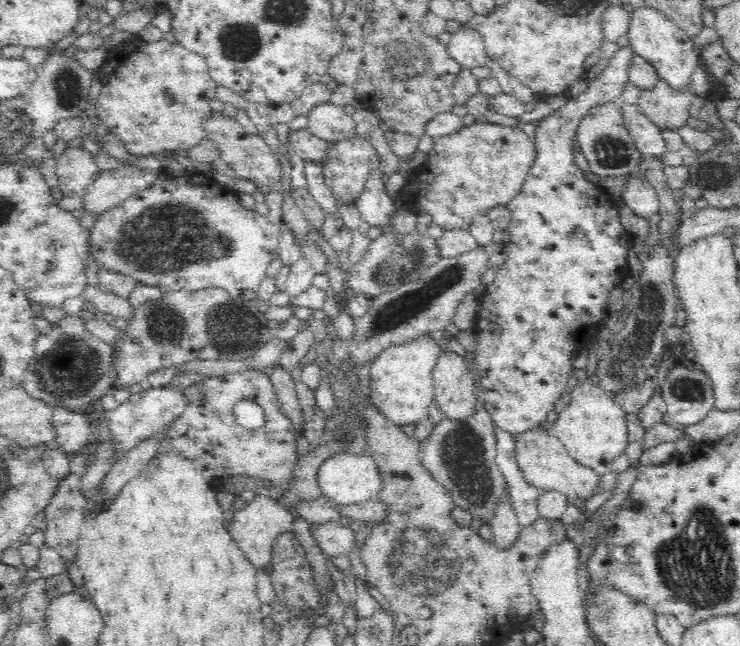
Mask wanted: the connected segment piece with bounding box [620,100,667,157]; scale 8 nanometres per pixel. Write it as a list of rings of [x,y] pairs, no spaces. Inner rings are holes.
[[[622,100],[624,124],[632,135],[638,150],[644,156],[660,157],[667,151],[662,129],[639,111],[637,104],[626,104]]]

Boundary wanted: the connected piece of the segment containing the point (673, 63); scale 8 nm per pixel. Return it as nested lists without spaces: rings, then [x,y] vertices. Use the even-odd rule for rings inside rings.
[[[635,7],[631,13],[628,35],[633,51],[652,63],[660,80],[668,83],[677,94],[695,96],[692,75],[700,64],[699,49],[694,47],[693,38],[689,38],[672,19],[664,17],[662,11],[648,7]]]

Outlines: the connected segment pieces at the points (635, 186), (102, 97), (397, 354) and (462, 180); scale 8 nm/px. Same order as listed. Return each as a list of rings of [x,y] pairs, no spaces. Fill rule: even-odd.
[[[632,178],[625,190],[622,190],[622,199],[634,214],[645,219],[659,212],[661,205],[654,186],[646,179]]]
[[[135,38],[124,42],[123,45],[113,48],[108,62],[104,64],[104,70],[101,69],[100,81],[103,83],[103,88],[95,105],[97,116],[104,122],[108,132],[120,137],[131,157],[148,156],[165,150],[187,151],[206,138],[207,129],[204,122],[215,114],[210,102],[217,99],[219,85],[212,80],[206,59],[186,50],[176,41],[160,40],[150,43]]]
[[[428,334],[413,342],[389,346],[373,362],[370,368],[368,397],[388,420],[396,426],[412,425],[428,416],[428,407],[435,400],[433,372],[442,358],[443,345]]]
[[[478,123],[433,139],[427,160],[410,173],[399,194],[411,194],[411,210],[427,213],[444,231],[469,228],[476,214],[508,204],[522,190],[534,164],[536,149],[518,126]]]

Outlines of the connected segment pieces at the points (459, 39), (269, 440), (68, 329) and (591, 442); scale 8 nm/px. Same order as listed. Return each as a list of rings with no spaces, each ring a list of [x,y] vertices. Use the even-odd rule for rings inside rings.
[[[464,26],[450,34],[446,52],[464,69],[484,66],[489,57],[481,34]]]
[[[262,371],[229,373],[220,377],[209,377],[184,390],[188,406],[174,422],[171,422],[172,438],[162,442],[157,454],[179,451],[198,467],[210,481],[220,481],[235,474],[262,478],[276,484],[283,491],[291,489],[293,470],[299,461],[296,455],[297,436],[290,417],[280,408],[270,378]],[[250,400],[264,409],[266,422],[258,430],[247,430],[236,422],[234,405]]]
[[[81,297],[67,299],[63,304],[66,316],[52,325],[48,334],[38,334],[32,361],[25,372],[24,381],[19,384],[28,395],[54,408],[66,408],[83,412],[90,406],[97,406],[100,396],[109,394],[117,377],[114,369],[116,345],[106,343],[88,331],[87,323],[78,318],[84,308]]]
[[[588,373],[570,391],[571,401],[568,406],[558,410],[557,419],[551,424],[551,429],[553,436],[561,441],[572,458],[604,475],[613,471],[615,458],[624,453],[628,446],[626,412],[620,403],[614,402],[611,394],[590,382],[591,375]]]

